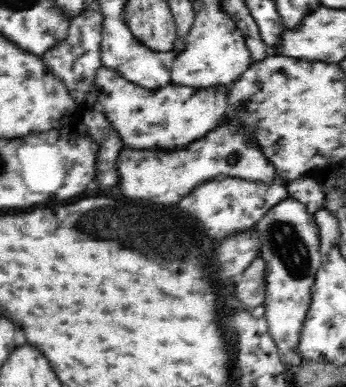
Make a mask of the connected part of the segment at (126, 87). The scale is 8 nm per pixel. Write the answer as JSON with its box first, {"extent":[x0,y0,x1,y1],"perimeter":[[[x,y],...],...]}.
{"extent":[96,66,230,149],"perimeter":[[[104,66],[96,72],[96,85],[98,85],[98,108],[106,111],[106,117],[112,121],[114,128],[120,132],[124,146],[134,149],[179,149],[189,142],[202,138],[212,127],[218,125],[225,117],[228,110],[228,92],[230,84],[216,83],[209,87],[191,87],[175,85],[170,82],[159,89],[147,89],[136,83],[130,82],[115,70]]]}

